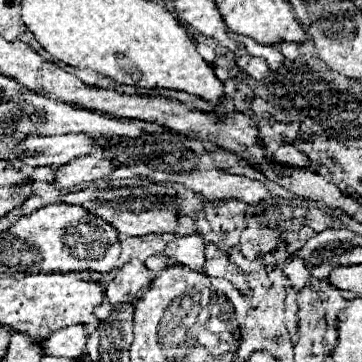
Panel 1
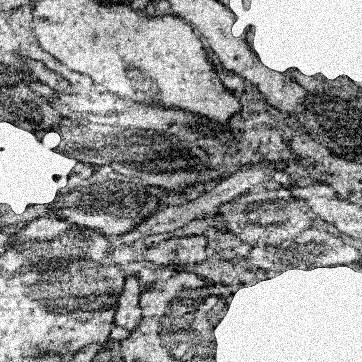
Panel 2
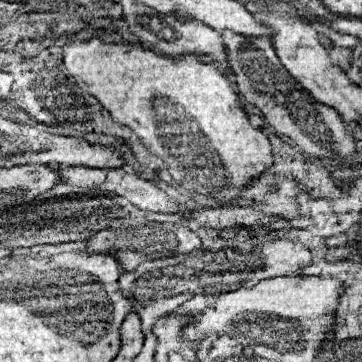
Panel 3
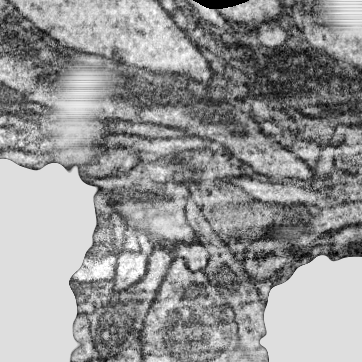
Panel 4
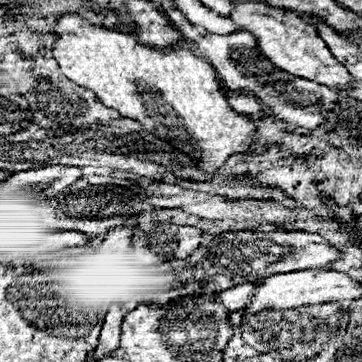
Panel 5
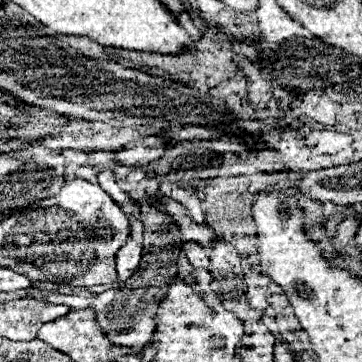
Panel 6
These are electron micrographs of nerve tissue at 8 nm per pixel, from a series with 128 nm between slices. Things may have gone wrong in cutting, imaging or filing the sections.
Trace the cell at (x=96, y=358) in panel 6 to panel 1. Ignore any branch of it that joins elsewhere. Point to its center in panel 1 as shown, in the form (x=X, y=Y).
(x=70, y=343)

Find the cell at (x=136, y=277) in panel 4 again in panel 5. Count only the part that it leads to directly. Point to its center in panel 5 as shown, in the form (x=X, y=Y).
(x=110, y=336)

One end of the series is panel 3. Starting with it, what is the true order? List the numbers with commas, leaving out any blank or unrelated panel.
3, 5, 2, 1, 4, 6

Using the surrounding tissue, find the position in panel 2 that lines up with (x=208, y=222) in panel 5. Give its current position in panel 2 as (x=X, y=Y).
(x=212, y=231)

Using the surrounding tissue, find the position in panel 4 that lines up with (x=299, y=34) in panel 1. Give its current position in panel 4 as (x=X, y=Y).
(x=299, y=34)

